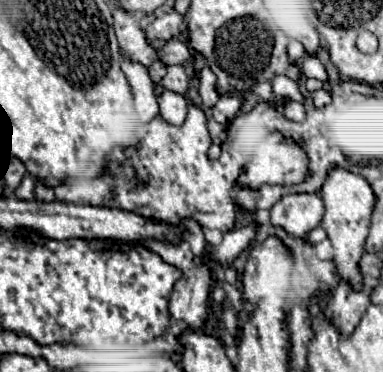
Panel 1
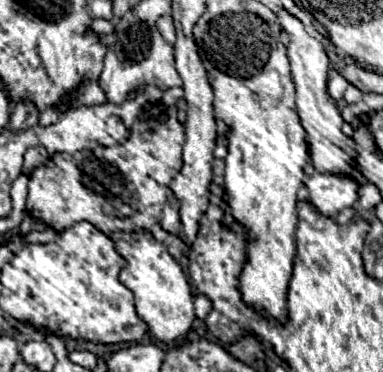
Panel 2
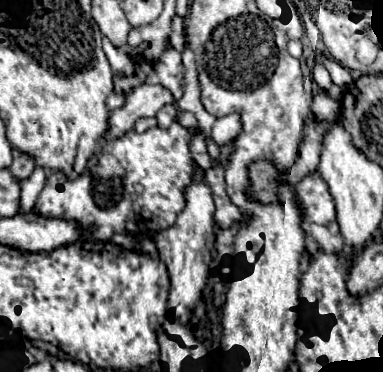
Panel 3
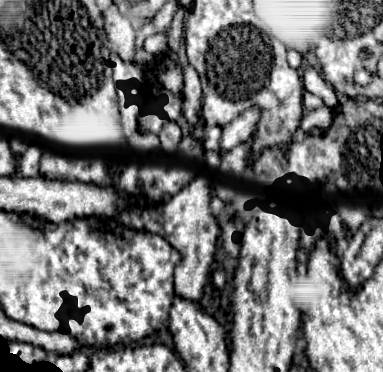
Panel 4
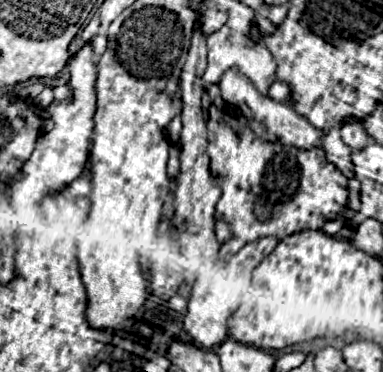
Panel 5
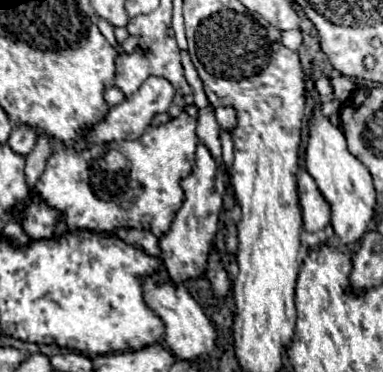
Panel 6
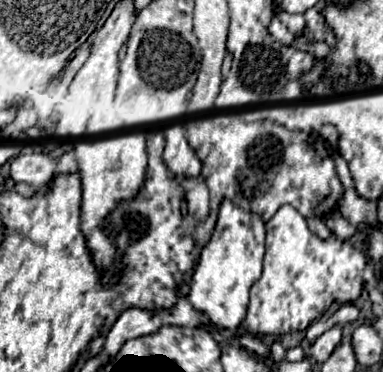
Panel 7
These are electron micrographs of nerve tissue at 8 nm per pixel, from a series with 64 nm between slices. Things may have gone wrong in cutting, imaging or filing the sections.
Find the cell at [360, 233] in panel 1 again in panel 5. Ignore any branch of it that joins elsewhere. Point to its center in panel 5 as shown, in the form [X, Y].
[59, 155]

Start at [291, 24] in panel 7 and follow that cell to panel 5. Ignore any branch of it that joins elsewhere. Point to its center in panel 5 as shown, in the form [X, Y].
[276, 13]

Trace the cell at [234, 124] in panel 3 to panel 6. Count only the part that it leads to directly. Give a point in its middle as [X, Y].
[226, 116]

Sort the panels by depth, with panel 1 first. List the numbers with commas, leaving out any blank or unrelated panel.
1, 4, 3, 6, 5, 2, 7

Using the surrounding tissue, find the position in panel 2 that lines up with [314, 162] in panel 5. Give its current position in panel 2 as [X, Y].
[62, 160]

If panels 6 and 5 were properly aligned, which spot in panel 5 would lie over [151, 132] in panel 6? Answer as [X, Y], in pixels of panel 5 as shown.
[242, 125]

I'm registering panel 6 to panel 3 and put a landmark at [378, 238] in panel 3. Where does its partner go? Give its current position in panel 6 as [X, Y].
[369, 245]

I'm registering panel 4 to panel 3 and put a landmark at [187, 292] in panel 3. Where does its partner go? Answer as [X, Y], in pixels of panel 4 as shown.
[192, 262]

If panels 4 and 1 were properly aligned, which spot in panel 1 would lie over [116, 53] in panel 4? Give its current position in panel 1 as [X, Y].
[118, 37]

